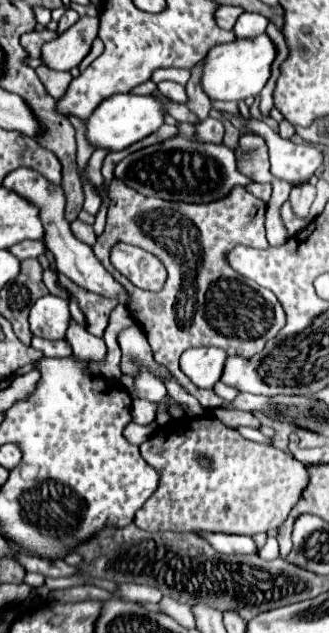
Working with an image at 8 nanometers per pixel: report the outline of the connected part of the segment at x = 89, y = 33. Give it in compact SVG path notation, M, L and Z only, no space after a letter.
M81 17L69 31L43 47L43 63L55 71L77 67L89 53L99 31L99 17Z

